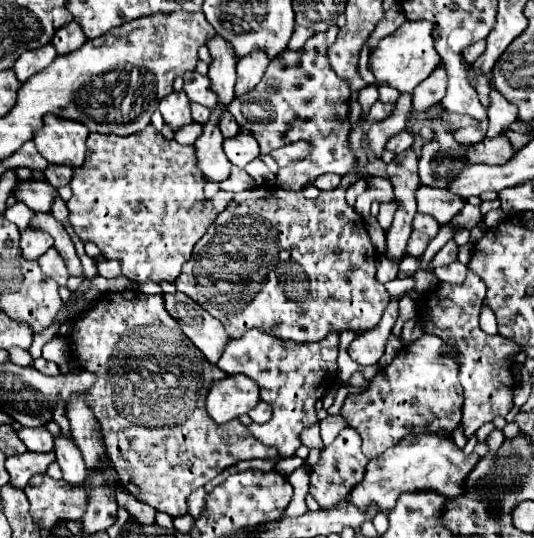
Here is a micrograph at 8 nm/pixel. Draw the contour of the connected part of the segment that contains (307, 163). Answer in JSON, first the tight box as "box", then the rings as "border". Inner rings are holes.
{"box":[229,26,357,190],"border":[[[329,26],[329,30],[315,34],[315,38],[309,38],[305,48],[285,50],[279,58],[275,58],[275,62],[269,64],[263,80],[259,82],[259,86],[255,90],[251,90],[251,94],[247,94],[247,98],[237,98],[235,102],[231,102],[231,108],[229,108],[231,116],[235,118],[235,122],[241,128],[247,128],[247,132],[255,134],[255,138],[259,140],[261,154],[269,154],[273,148],[281,148],[287,144],[293,144],[297,140],[305,140],[311,144],[311,152],[307,158],[279,169],[275,184],[281,186],[283,190],[303,190],[303,186],[313,184],[315,178],[321,174],[333,172],[333,174],[343,176],[355,168],[357,160],[355,160],[355,154],[349,150],[349,132],[351,132],[349,98],[351,98],[351,92],[349,92],[347,82],[337,78],[337,74],[331,70],[331,66],[327,62],[327,48],[331,46],[331,42],[335,42],[337,32],[339,32],[337,26]]]}

